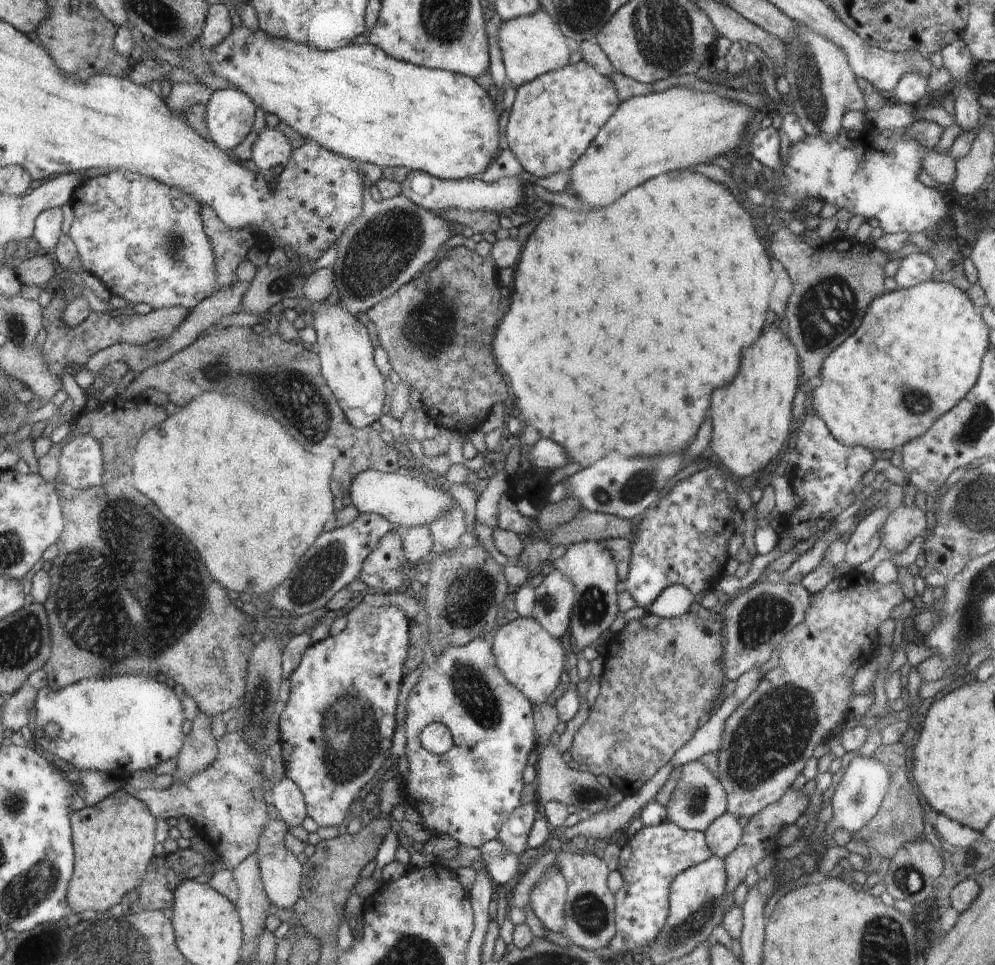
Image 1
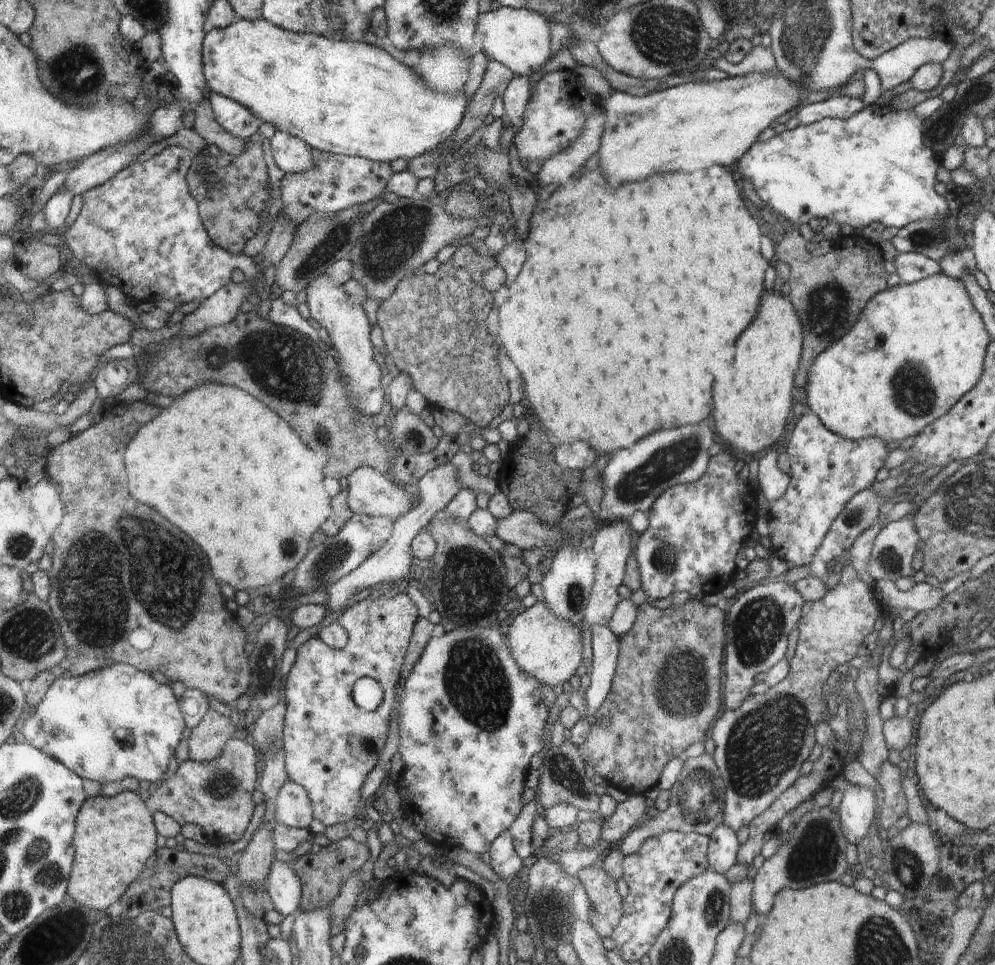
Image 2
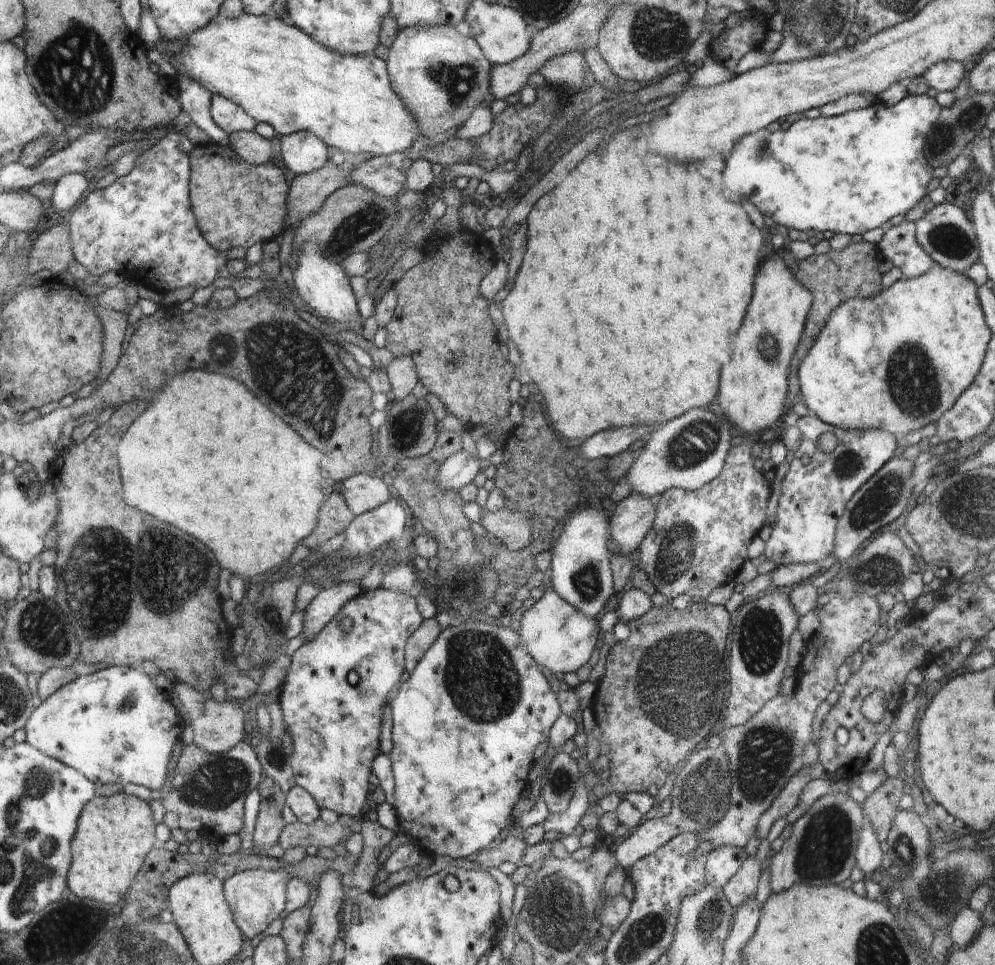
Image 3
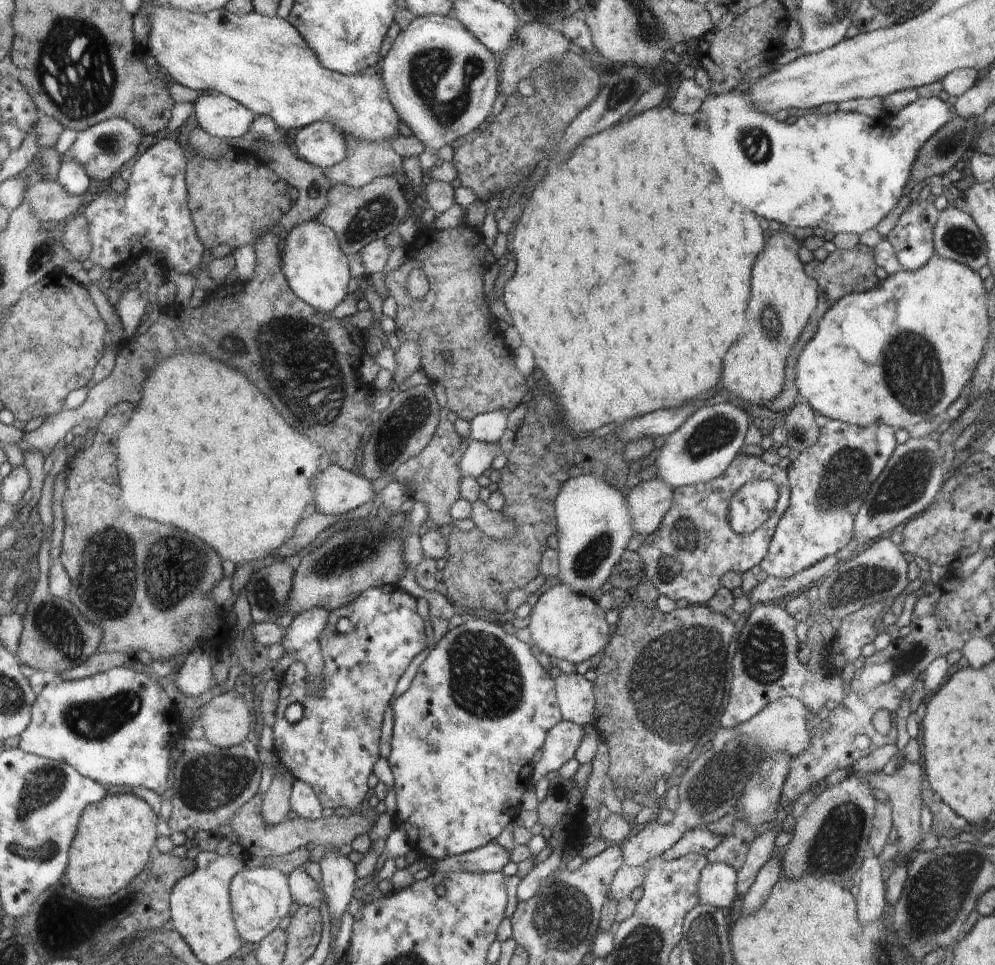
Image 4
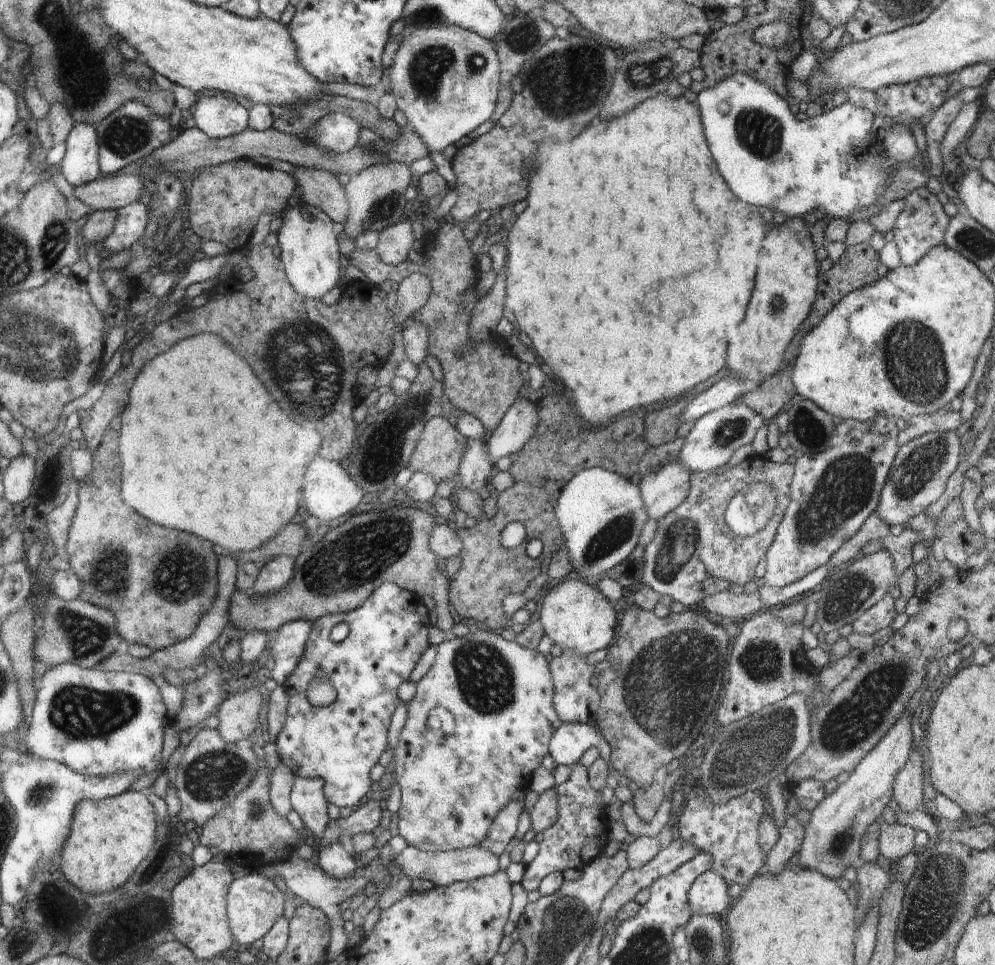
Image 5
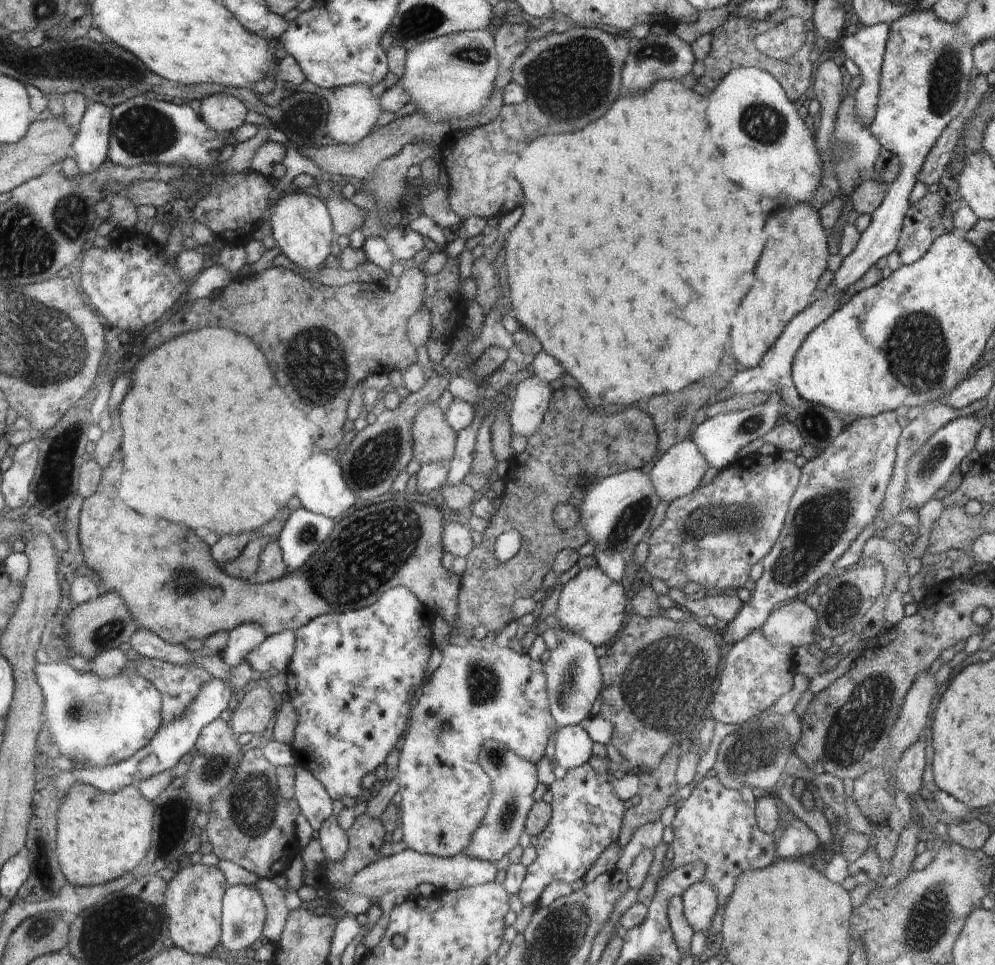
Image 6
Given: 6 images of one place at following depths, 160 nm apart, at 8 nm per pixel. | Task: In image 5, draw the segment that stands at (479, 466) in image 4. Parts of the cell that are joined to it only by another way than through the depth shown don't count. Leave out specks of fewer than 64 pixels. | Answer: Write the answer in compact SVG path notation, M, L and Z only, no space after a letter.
M515 399L502 422L486 437L493 464L503 456L519 452L537 429L538 404L528 399Z

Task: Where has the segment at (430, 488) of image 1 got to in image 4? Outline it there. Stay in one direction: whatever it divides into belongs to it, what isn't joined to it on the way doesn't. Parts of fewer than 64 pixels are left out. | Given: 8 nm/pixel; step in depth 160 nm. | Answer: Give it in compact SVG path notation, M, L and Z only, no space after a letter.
M332 464L316 477L313 505L318 513L340 517L358 510L372 498L372 484L347 470Z

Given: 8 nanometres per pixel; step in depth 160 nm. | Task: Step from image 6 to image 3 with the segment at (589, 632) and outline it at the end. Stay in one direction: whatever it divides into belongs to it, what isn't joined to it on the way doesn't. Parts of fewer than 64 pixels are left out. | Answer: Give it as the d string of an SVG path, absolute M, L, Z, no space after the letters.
M552 590L524 612L518 634L536 664L558 676L560 672L574 672L578 666L584 666L590 660L600 638L600 628L596 618L586 616Z

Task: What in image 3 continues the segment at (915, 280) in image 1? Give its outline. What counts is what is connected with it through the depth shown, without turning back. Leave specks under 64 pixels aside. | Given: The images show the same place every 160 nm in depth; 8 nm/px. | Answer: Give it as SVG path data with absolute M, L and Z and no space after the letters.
M904 221L900 226L890 227L878 245L881 257L891 260L894 267L902 272L903 278L908 279L922 276L935 265L932 258L918 246L914 224Z

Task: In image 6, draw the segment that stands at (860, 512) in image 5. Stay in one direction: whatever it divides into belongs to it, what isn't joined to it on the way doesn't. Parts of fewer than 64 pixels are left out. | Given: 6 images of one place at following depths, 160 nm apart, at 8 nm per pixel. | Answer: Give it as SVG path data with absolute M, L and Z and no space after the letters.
M892 411L880 413L873 417L850 419L847 426L814 458L807 460L801 468L798 488L790 499L789 509L776 544L761 560L764 572L755 582L751 598L743 602L737 615L722 631L722 643L738 643L747 638L752 631L760 630L768 620L768 615L776 604L796 598L804 592L813 591L822 578L831 572L836 560L848 550L858 535L876 518L876 513L885 497L885 492L893 475L897 457L897 444L902 428L897 421L897 414Z

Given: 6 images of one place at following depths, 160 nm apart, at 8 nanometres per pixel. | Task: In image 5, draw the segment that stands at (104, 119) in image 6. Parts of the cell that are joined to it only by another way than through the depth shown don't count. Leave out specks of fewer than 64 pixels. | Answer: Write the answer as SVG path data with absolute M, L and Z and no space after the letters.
M75 123L66 137L66 152L62 163L63 177L73 186L88 184L101 174L96 126Z

